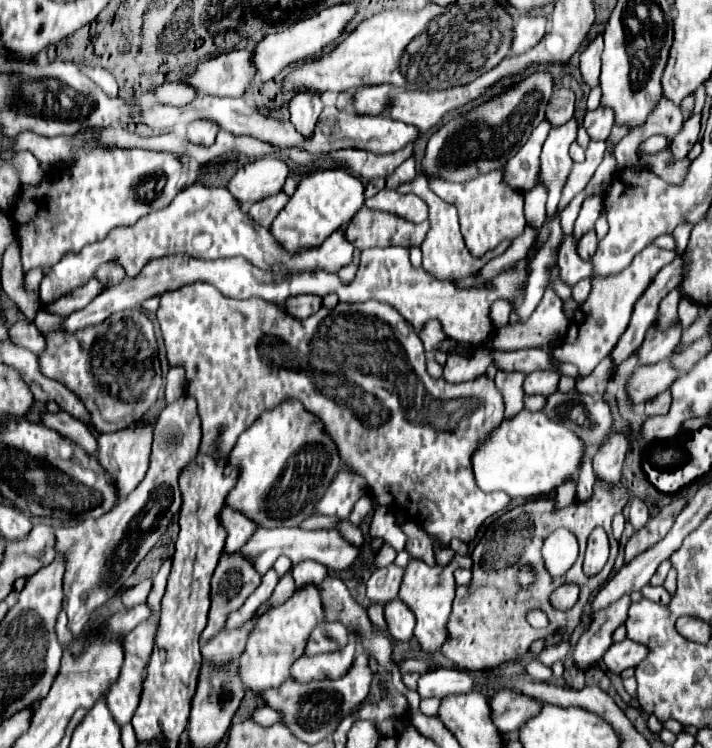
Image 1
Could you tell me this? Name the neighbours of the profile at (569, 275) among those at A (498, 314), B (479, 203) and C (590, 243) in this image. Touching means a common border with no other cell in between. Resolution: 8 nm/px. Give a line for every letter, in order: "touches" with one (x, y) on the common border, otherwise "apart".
A: apart
B: apart
C: touches (579, 253)

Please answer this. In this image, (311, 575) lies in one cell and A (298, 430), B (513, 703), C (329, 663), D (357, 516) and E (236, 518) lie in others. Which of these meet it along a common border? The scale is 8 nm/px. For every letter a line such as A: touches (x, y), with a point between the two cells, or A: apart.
A: apart
B: apart
C: apart
D: apart
E: apart

